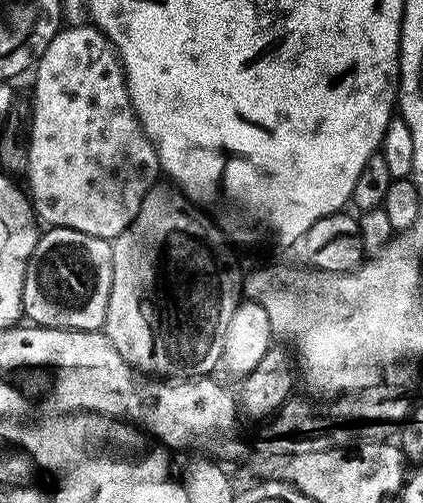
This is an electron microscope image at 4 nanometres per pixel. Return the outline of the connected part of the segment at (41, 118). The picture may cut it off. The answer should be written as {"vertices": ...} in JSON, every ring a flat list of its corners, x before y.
{"vertices":[[86,24,86,26,69,26,66,30,58,29,54,33,53,37,48,39,44,43,45,51,40,51,39,57,35,62,35,70,37,66,37,79,33,82,33,90,31,90,31,97,33,100,33,114,32,119,27,126,27,137,29,136,29,151,28,148,24,151,23,154,23,167,25,166,25,178,29,181,29,186,27,185,27,194,31,199,31,205,40,221,44,223,46,227,52,228,54,226,62,226,63,228,71,228,72,230,78,230,79,232,87,232,87,236,99,236,100,238,115,239,119,237,122,232,125,231,131,224,131,220,135,220,135,216,139,212,139,204,143,204,143,196,149,190,150,185,156,183,159,178,159,163,157,161,157,153,155,148,151,143,149,143,149,138,141,130,141,122,138,120,137,115,133,112,133,105,131,104,131,96,129,95,129,89,125,83,125,69,121,67,121,59,117,56,117,50,109,43,108,36,96,26,92,24]]}

